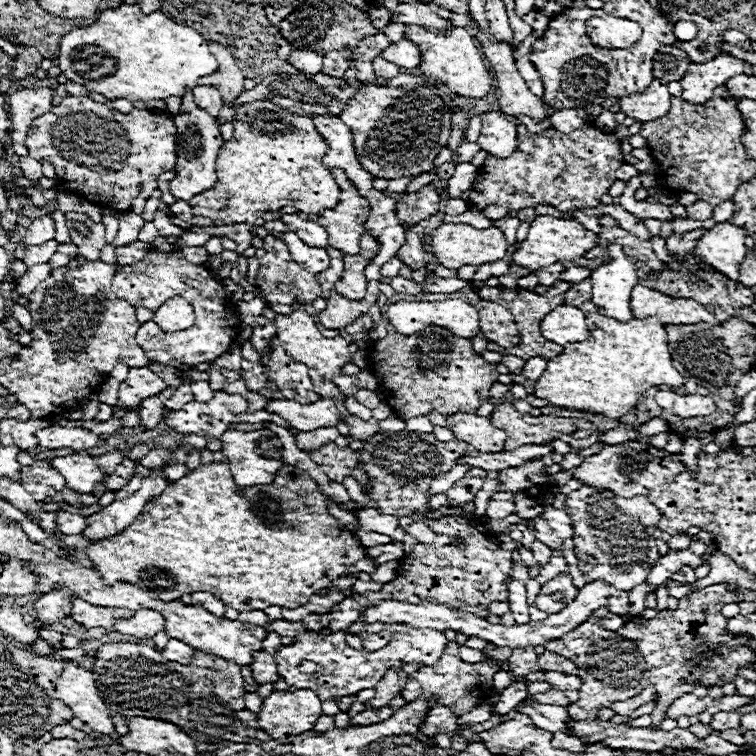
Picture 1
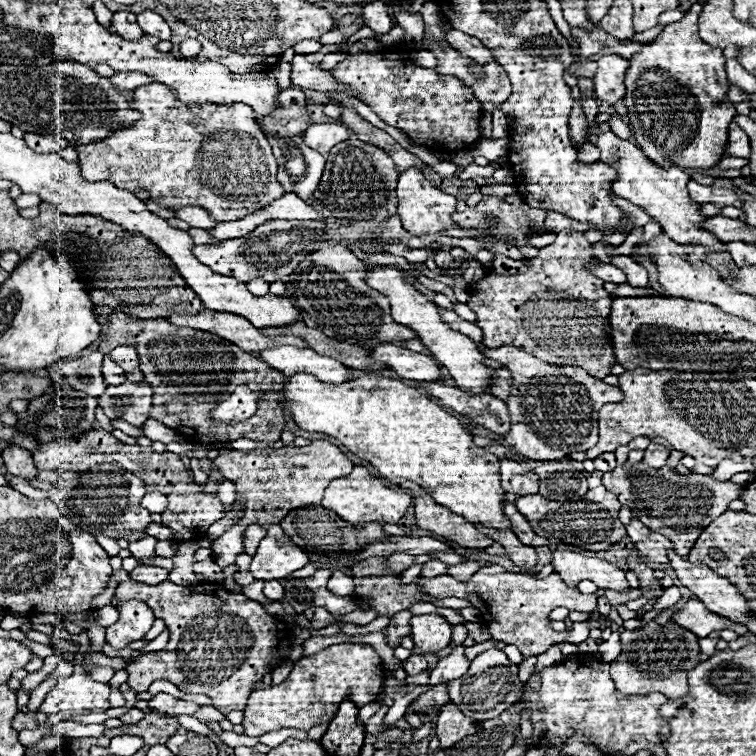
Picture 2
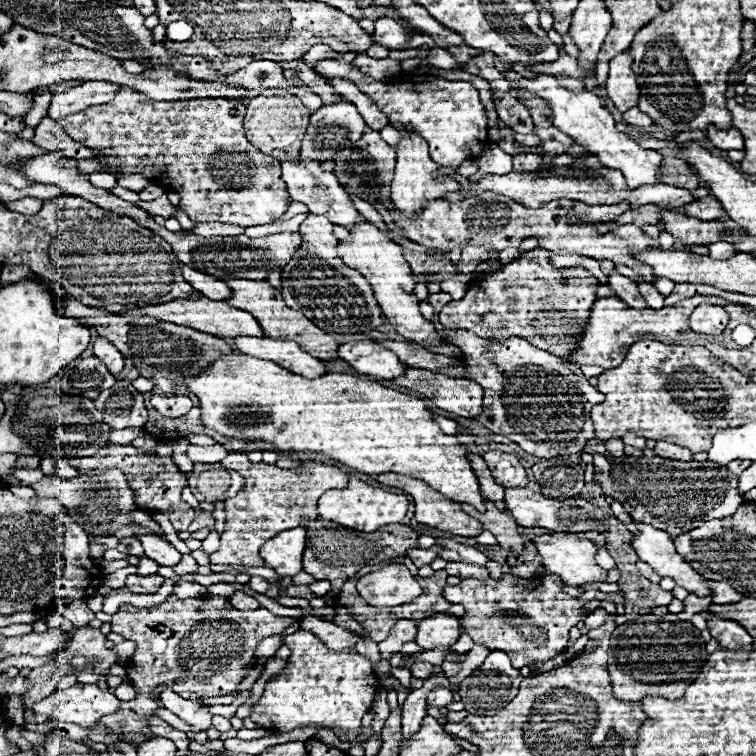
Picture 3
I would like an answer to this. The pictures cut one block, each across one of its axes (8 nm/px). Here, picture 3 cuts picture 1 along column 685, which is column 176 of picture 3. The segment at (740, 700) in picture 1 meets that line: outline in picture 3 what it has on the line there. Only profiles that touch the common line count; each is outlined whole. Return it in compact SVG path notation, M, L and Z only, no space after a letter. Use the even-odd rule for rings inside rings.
M170 688L160 692L160 702L164 708L174 712L178 718L188 722L194 732L202 732L202 730L208 730L212 726L212 714L208 712L208 706L180 698Z

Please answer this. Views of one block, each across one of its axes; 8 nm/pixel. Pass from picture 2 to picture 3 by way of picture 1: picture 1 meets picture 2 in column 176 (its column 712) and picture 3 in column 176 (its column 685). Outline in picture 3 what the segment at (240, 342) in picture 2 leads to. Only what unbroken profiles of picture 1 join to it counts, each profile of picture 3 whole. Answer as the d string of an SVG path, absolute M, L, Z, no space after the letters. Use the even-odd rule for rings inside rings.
M176 298L164 304L154 304L154 306L142 306L142 310L138 310L138 316L152 316L156 320L164 320L164 322L174 322L178 326L190 326L194 330L200 332L208 332L214 336L222 336L222 338L234 338L234 336L264 336L260 324L256 322L256 318L252 318L250 312L246 310L238 310L228 306L224 300L210 300L210 298L198 298L198 300L184 300L184 298Z

